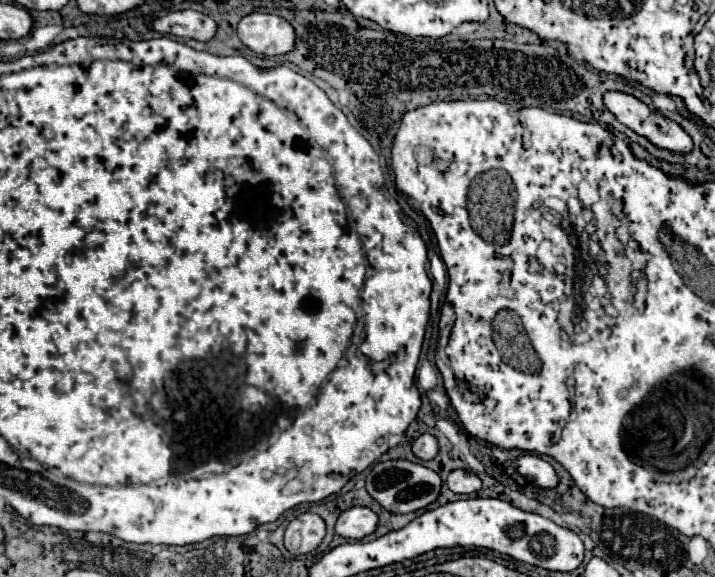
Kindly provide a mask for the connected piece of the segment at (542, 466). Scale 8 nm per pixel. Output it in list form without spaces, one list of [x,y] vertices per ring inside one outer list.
[[[525,454],[517,462],[519,462],[517,472],[521,476],[525,476],[527,480],[535,482],[541,488],[555,488],[557,486],[557,482],[559,482],[557,472],[553,470],[553,466],[547,460],[543,460],[535,454]]]

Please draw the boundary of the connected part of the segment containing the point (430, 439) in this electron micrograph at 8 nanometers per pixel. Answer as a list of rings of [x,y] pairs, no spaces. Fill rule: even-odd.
[[[423,434],[413,442],[413,454],[421,460],[431,460],[437,456],[437,452],[439,452],[439,444],[433,434]]]

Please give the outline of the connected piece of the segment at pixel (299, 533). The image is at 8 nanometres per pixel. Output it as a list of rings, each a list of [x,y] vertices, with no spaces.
[[[305,512],[289,522],[285,530],[285,548],[291,554],[313,552],[325,538],[325,520],[319,514]]]

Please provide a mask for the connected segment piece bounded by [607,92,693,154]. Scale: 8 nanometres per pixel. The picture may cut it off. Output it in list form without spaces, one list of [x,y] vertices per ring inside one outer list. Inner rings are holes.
[[[607,92],[607,110],[635,134],[647,138],[653,146],[673,154],[689,154],[693,150],[691,136],[673,120],[655,114],[649,106],[623,92]]]

